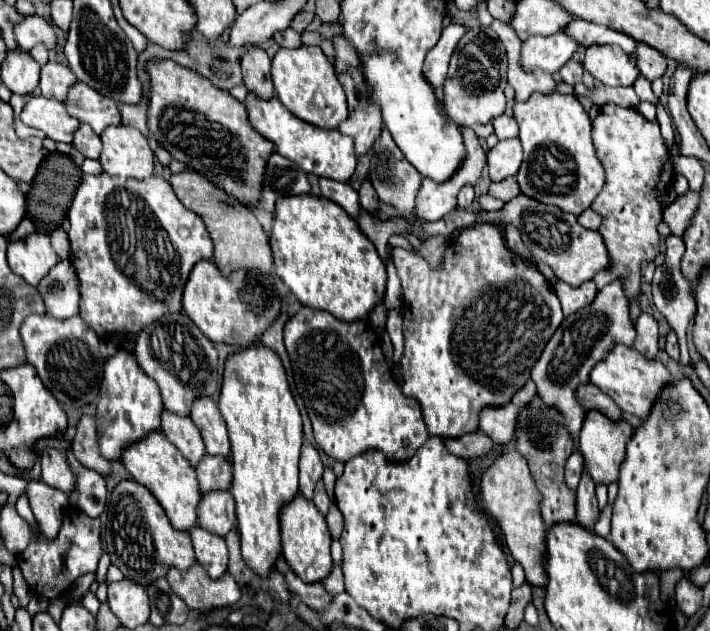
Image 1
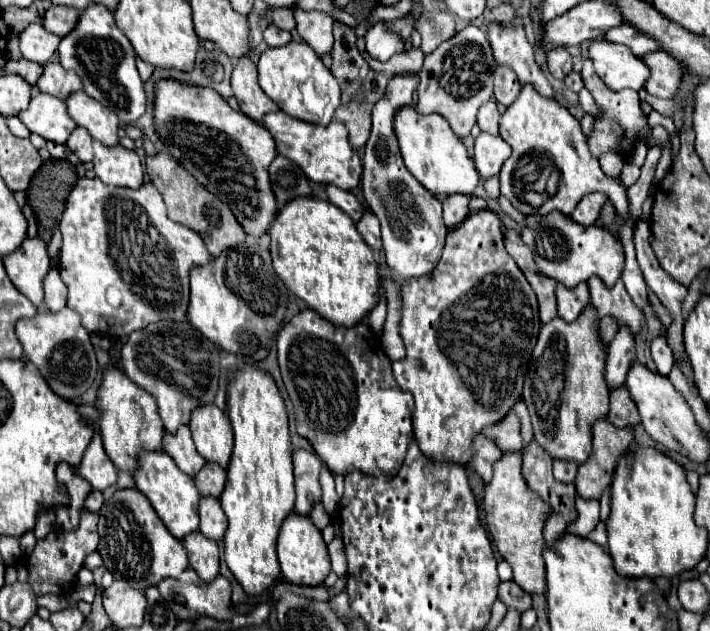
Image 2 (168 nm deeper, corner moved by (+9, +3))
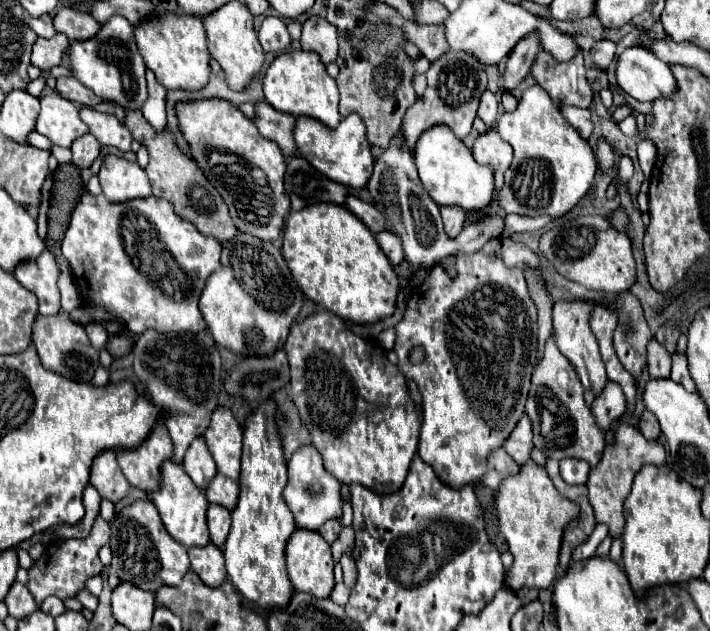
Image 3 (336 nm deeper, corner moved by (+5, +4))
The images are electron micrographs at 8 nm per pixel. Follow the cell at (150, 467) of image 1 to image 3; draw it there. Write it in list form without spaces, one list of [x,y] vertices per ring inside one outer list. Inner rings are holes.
[[[172,460],[164,462],[160,490],[152,494],[152,502],[156,504],[156,508],[162,516],[164,528],[176,542],[180,542],[188,548],[190,546],[208,546],[208,542],[210,542],[210,534],[206,528],[208,500],[206,500],[204,492],[200,492],[200,488],[196,488],[196,484],[192,484],[192,478],[184,472],[184,468],[180,464],[174,464]]]

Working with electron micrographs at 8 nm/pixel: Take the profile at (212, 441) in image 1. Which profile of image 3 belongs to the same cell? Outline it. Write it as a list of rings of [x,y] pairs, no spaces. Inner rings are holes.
[[[216,408],[204,440],[214,456],[218,472],[238,480],[240,476],[240,456],[242,456],[242,426],[236,422],[230,410]]]

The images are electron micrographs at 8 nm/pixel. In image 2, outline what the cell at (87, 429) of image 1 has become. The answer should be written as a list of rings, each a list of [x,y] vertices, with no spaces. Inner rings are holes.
[[[94,431],[94,437],[92,437],[92,441],[84,453],[84,459],[76,467],[76,473],[80,477],[84,477],[98,491],[104,491],[106,487],[116,483],[118,469],[112,465],[112,461],[104,453],[102,439],[100,439],[98,431]]]

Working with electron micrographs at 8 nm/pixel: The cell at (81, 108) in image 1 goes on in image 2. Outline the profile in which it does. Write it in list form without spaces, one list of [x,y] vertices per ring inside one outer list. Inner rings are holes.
[[[76,91],[66,99],[66,107],[68,115],[76,121],[76,125],[88,129],[94,139],[102,141],[104,145],[118,143],[120,121],[116,113],[100,105],[96,99],[88,97],[84,91]]]

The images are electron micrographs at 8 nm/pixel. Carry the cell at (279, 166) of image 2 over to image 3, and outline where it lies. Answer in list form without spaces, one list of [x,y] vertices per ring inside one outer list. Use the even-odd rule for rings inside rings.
[[[304,162],[302,168],[286,174],[284,186],[286,194],[292,200],[292,210],[300,210],[318,202],[334,202],[344,206],[346,198],[352,194],[352,190],[348,190],[346,186],[332,182],[324,174],[320,174],[310,162]]]

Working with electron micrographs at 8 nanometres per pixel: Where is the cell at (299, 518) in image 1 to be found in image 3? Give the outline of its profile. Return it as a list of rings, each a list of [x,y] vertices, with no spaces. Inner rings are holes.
[[[296,530],[286,546],[286,564],[290,582],[294,584],[296,592],[306,592],[314,598],[328,598],[334,590],[334,560],[330,554],[328,542],[318,532],[304,532]]]

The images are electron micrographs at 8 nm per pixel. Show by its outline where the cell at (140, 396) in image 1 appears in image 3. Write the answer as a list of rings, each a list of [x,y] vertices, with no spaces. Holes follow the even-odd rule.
[[[156,426],[152,434],[134,450],[122,450],[118,452],[118,464],[124,472],[124,476],[130,480],[132,486],[144,490],[144,492],[156,492],[160,488],[160,468],[164,460],[172,458],[172,440],[166,430],[166,426]]]

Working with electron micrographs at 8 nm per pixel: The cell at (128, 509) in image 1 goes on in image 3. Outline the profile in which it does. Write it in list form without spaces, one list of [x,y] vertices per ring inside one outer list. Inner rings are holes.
[[[138,500],[116,514],[116,518],[110,522],[110,530],[110,548],[114,556],[110,568],[122,582],[130,582],[138,588],[156,592],[160,586],[178,586],[184,574],[190,570],[186,546],[168,536],[160,514],[150,500]]]

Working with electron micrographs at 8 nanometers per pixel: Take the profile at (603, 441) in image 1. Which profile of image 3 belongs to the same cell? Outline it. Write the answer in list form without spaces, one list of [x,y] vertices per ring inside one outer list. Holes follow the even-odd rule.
[[[622,422],[618,426],[618,442],[604,448],[604,456],[596,468],[590,470],[588,476],[588,498],[594,508],[594,516],[598,524],[608,526],[610,538],[622,538],[624,532],[624,500],[628,497],[628,490],[631,490],[636,472],[644,464],[664,464],[664,446],[656,440],[646,440],[638,430],[634,430],[630,424]]]

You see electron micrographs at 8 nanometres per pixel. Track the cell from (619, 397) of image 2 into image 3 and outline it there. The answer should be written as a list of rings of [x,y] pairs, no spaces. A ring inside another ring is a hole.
[[[646,410],[646,412],[642,414],[642,418],[640,418],[640,432],[642,432],[644,438],[648,438],[648,440],[656,440],[656,438],[662,434],[656,416],[654,416],[652,412],[648,412],[648,410]]]

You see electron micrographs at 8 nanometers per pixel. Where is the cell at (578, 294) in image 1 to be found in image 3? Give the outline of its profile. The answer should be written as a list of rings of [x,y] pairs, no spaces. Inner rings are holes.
[[[576,300],[558,302],[552,310],[552,334],[556,338],[556,346],[562,352],[562,356],[568,358],[570,364],[576,368],[582,386],[586,390],[592,390],[598,396],[604,390],[608,378],[606,378],[606,368],[598,350],[596,336],[588,328],[588,304],[576,304]]]

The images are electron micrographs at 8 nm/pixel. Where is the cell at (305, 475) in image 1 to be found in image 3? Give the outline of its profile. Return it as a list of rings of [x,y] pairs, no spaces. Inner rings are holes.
[[[312,446],[296,450],[288,462],[288,484],[284,488],[284,502],[294,514],[296,526],[304,530],[318,530],[328,520],[342,520],[340,482],[324,470],[320,454]]]

